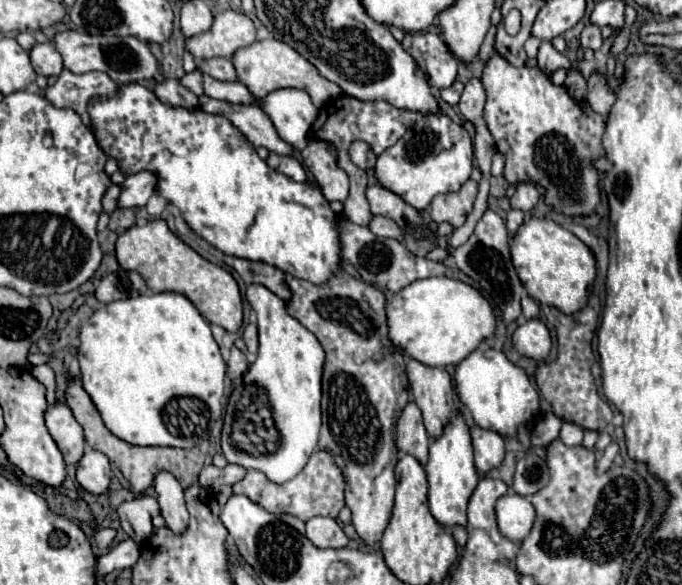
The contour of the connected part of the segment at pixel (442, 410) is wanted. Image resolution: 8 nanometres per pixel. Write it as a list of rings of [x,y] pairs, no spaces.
[[[407,360],[407,376],[415,404],[423,414],[425,430],[431,438],[439,438],[445,424],[453,416],[453,384],[445,368],[431,368],[417,360]]]

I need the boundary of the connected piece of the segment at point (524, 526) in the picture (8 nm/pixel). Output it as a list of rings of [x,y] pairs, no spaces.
[[[505,494],[497,500],[495,514],[501,534],[511,542],[521,542],[529,534],[529,528],[533,526],[535,508],[525,496]]]

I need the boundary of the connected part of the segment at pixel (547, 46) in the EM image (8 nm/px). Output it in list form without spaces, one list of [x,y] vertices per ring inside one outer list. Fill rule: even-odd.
[[[543,42],[543,44],[541,44],[537,62],[539,62],[539,70],[543,70],[545,74],[553,74],[553,72],[559,70],[559,68],[573,70],[573,64],[569,62],[569,58],[567,58],[565,54],[557,52],[551,42]]]

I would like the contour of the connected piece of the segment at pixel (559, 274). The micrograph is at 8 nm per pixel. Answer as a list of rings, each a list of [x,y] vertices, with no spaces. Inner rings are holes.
[[[531,218],[519,226],[509,242],[511,262],[529,296],[541,304],[551,304],[565,314],[579,312],[587,304],[589,286],[595,280],[595,258],[591,250],[569,230],[549,218]]]

